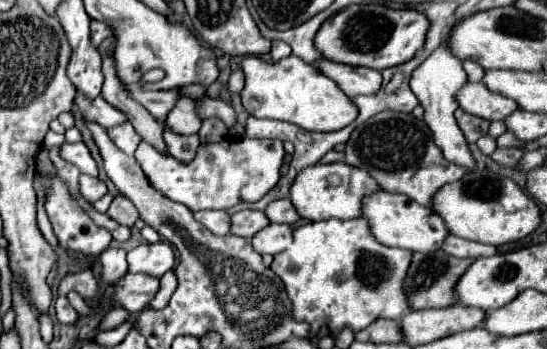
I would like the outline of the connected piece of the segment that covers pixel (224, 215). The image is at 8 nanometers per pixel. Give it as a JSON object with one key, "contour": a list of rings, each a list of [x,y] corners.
{"contour":[[[197,211],[195,219],[203,223],[215,235],[229,235],[229,213],[227,211]]]}

